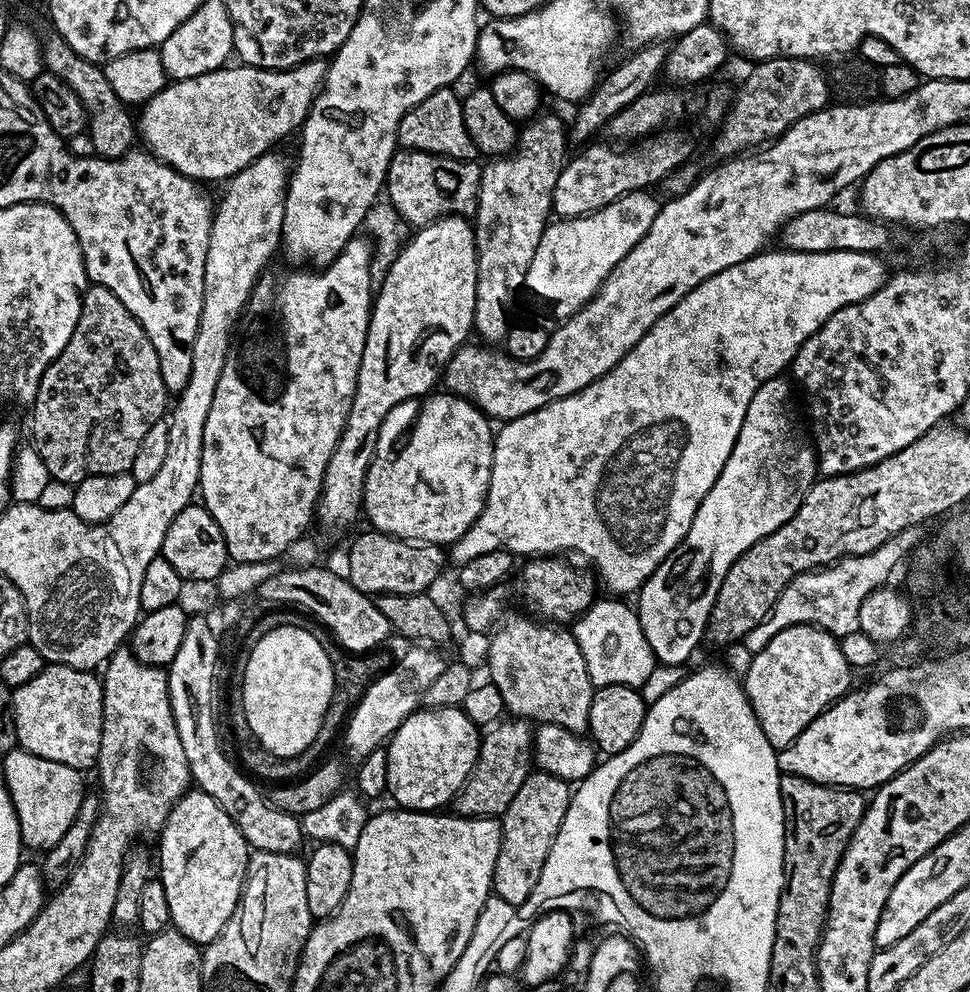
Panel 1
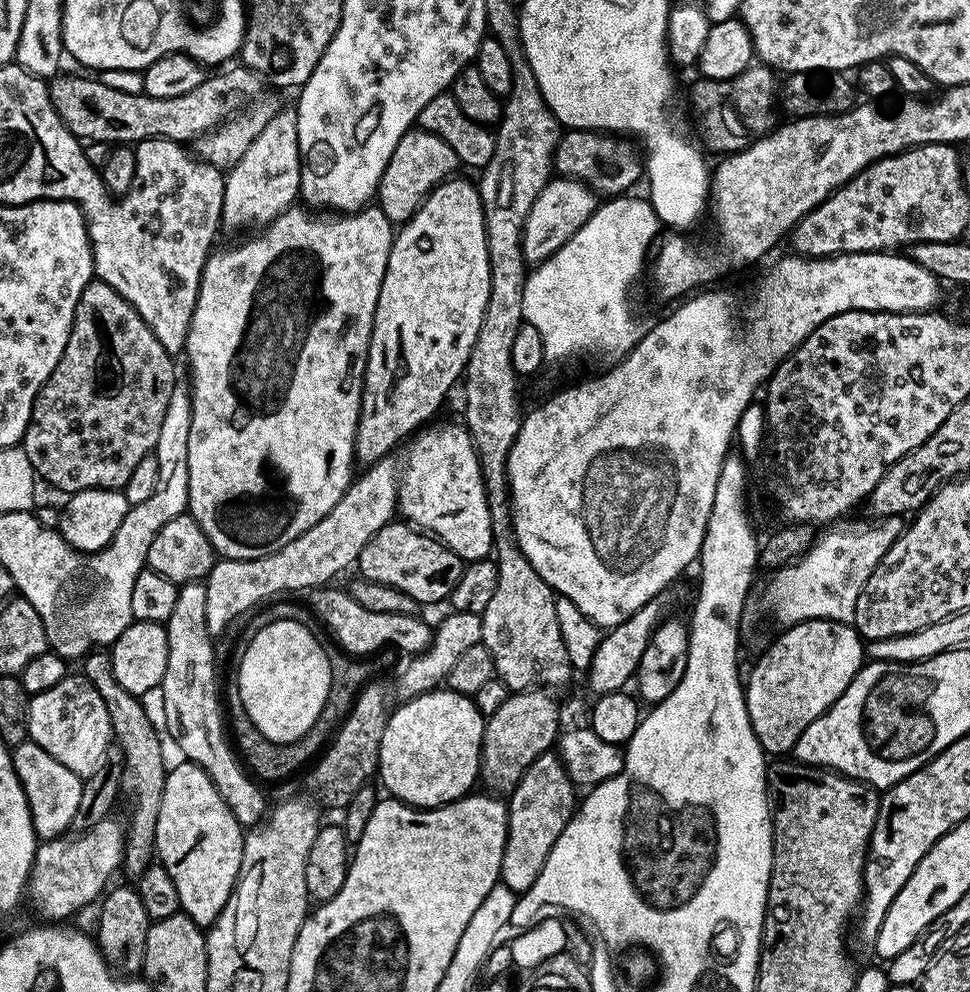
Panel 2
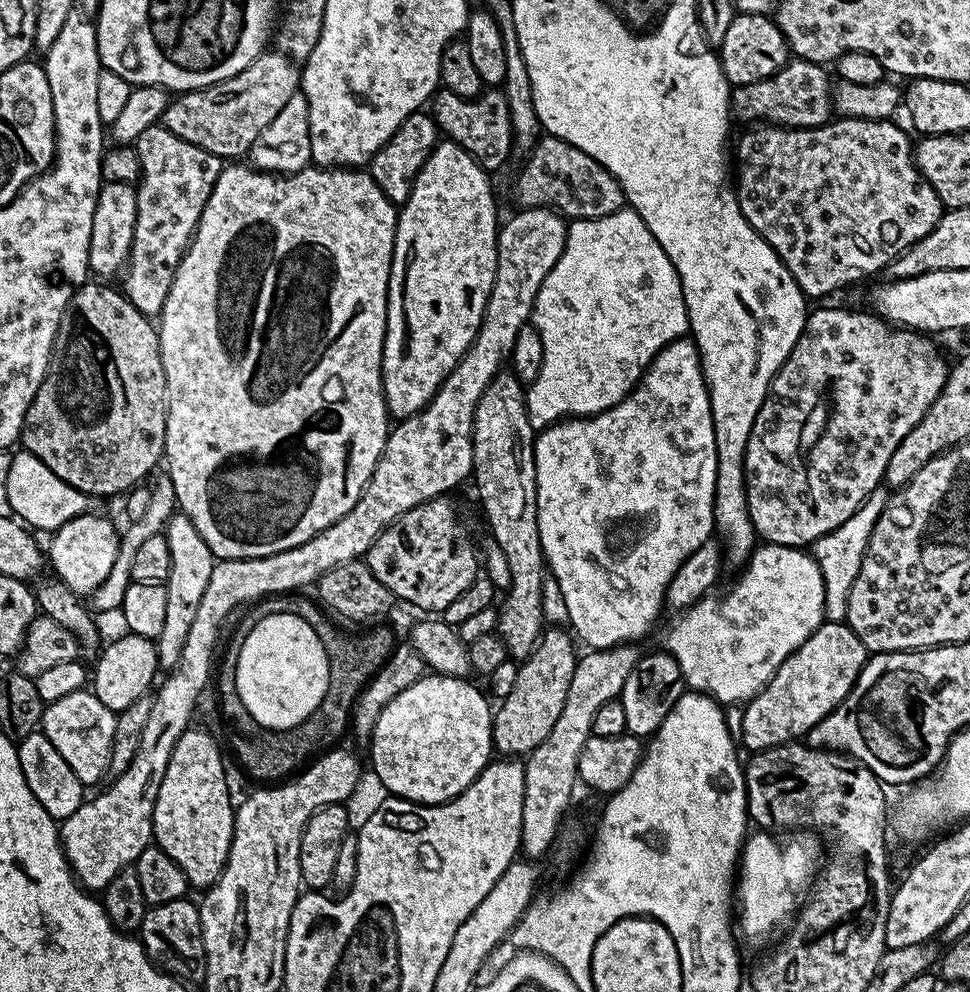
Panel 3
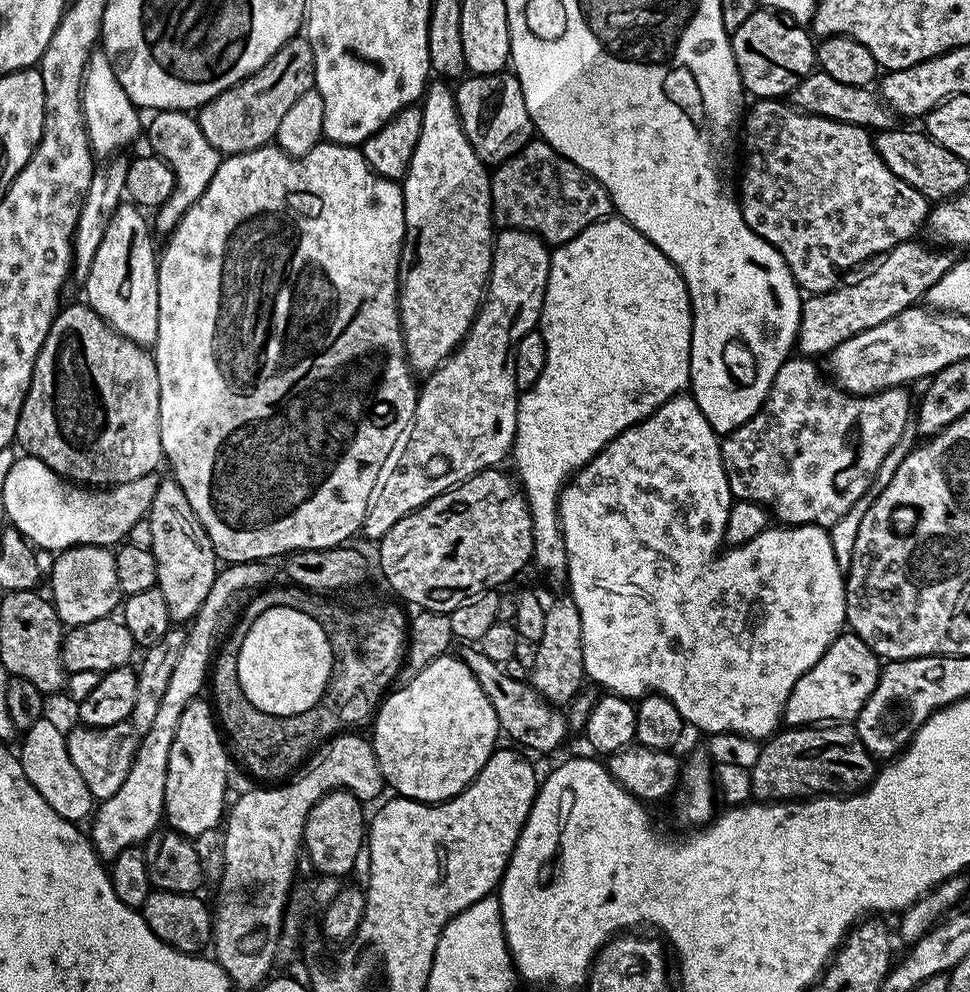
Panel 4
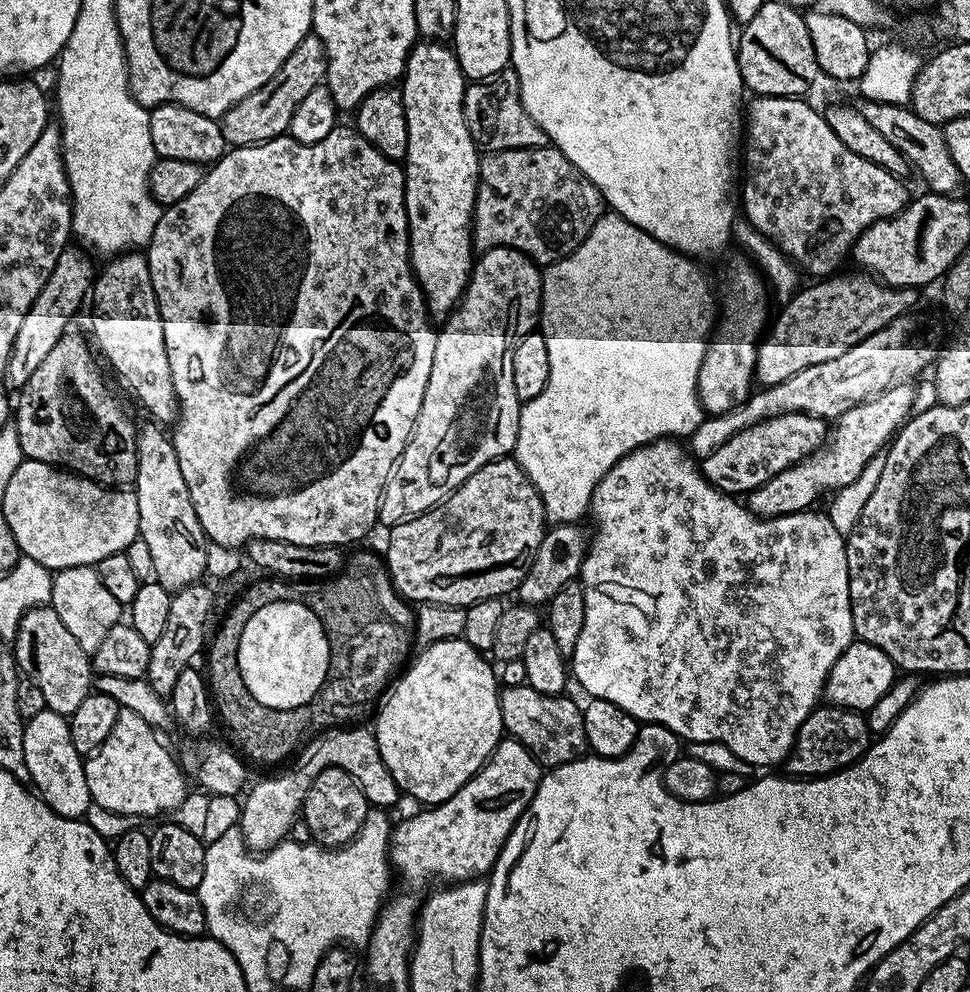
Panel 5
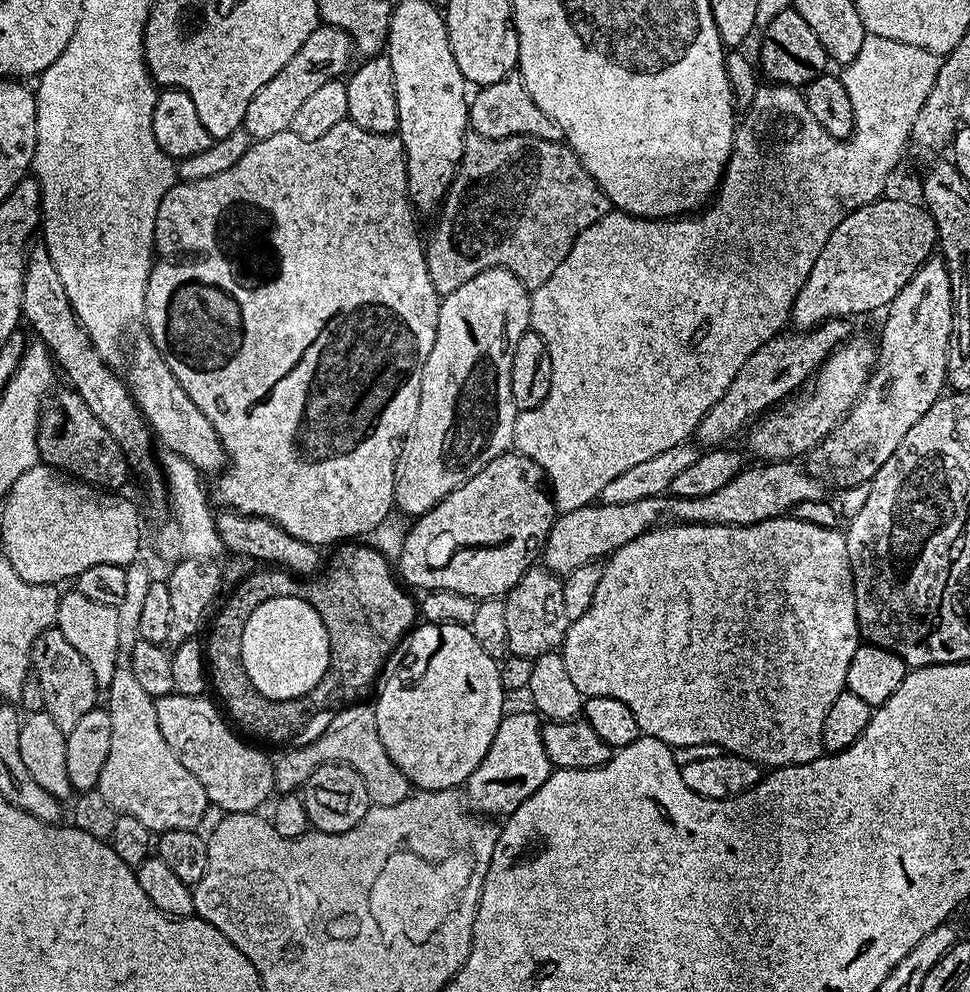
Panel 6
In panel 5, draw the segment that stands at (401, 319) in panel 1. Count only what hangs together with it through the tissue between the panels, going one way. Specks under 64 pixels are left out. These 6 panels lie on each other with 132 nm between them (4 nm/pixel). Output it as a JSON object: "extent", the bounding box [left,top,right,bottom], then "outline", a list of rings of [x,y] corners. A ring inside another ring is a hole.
{"extent":[402,42,480,317],"outline":[[[417,42],[404,67],[408,145],[402,161],[408,215],[408,258],[424,294],[429,317],[452,315],[468,285],[474,263],[472,208],[480,157],[464,117],[466,77],[455,51],[444,42]]]}

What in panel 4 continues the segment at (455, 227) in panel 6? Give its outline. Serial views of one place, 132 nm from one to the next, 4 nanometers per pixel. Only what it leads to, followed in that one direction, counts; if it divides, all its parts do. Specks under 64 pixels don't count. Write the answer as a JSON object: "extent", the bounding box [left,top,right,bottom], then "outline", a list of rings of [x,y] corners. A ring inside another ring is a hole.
{"extent":[490,138,614,246],"outline":[[[542,138],[533,139],[522,150],[518,150],[518,154],[514,154],[506,162],[495,165],[490,179],[493,225],[500,230],[517,228],[523,232],[534,232],[549,246],[570,242],[578,233],[586,230],[586,226],[609,219],[614,212],[610,194],[602,186],[602,182],[598,182],[598,178],[582,170],[582,166],[570,162],[570,158],[554,150]]]}

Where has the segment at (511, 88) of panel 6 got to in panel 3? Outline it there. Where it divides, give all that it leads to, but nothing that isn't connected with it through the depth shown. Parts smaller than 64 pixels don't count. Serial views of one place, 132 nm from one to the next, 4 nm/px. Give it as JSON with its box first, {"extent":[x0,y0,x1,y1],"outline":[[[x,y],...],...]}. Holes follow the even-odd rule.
{"extent":[430,87,513,174],"outline":[[[441,87],[430,101],[430,115],[436,119],[441,133],[462,146],[462,150],[469,152],[489,174],[495,174],[507,162],[508,155],[513,155],[510,106],[503,91],[485,90],[475,100],[467,100],[449,88]]]}

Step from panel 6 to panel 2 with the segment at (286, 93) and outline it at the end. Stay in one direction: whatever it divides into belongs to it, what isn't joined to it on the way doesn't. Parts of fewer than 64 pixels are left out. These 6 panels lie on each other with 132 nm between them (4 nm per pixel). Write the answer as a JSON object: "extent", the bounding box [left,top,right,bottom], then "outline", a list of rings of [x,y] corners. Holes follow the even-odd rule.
{"extent":[47,66,261,146],"outline":[[[237,66],[229,72],[209,75],[201,84],[178,98],[154,98],[126,94],[88,76],[57,74],[47,81],[48,97],[60,121],[81,142],[106,142],[110,146],[135,146],[142,140],[166,138],[195,142],[226,120],[232,119],[261,95],[261,77],[249,68]]]}

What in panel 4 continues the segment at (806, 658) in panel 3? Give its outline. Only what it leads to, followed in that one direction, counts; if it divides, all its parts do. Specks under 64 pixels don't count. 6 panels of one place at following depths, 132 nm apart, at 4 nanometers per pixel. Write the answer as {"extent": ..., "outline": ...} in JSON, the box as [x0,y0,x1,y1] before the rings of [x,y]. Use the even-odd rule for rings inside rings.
{"extent":[783,634,881,726],"outline":[[[854,634],[837,636],[826,654],[822,654],[809,672],[794,682],[790,698],[784,703],[783,723],[788,726],[820,726],[825,722],[855,721],[878,682],[881,667],[881,661],[862,638]]]}

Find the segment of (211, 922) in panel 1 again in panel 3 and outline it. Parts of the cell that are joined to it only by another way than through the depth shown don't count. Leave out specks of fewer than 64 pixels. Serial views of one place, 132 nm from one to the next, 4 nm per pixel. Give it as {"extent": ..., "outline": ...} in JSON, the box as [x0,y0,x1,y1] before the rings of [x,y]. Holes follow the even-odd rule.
{"extent":[152,726,235,890],"outline":[[[195,726],[185,728],[170,754],[162,786],[158,786],[152,815],[155,845],[182,866],[182,874],[186,874],[193,889],[207,890],[215,884],[228,861],[235,821],[234,800],[232,804],[228,780],[224,777],[224,760],[215,738]]]}

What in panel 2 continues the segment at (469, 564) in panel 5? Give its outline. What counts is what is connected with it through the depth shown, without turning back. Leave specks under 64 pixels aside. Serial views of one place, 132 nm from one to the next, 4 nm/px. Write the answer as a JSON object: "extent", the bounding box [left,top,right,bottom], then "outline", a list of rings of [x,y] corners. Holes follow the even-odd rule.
{"extent":[358,522,465,606],"outline":[[[393,522],[382,526],[382,530],[378,530],[378,534],[374,534],[374,538],[366,542],[366,546],[362,546],[362,554],[358,561],[359,575],[363,579],[394,586],[402,590],[402,594],[410,594],[410,598],[414,598],[420,606],[436,604],[439,600],[447,601],[454,586],[460,581],[461,574],[464,573],[464,566],[465,561],[460,560],[458,554],[454,554],[454,550],[447,548],[439,538],[407,522]]]}

